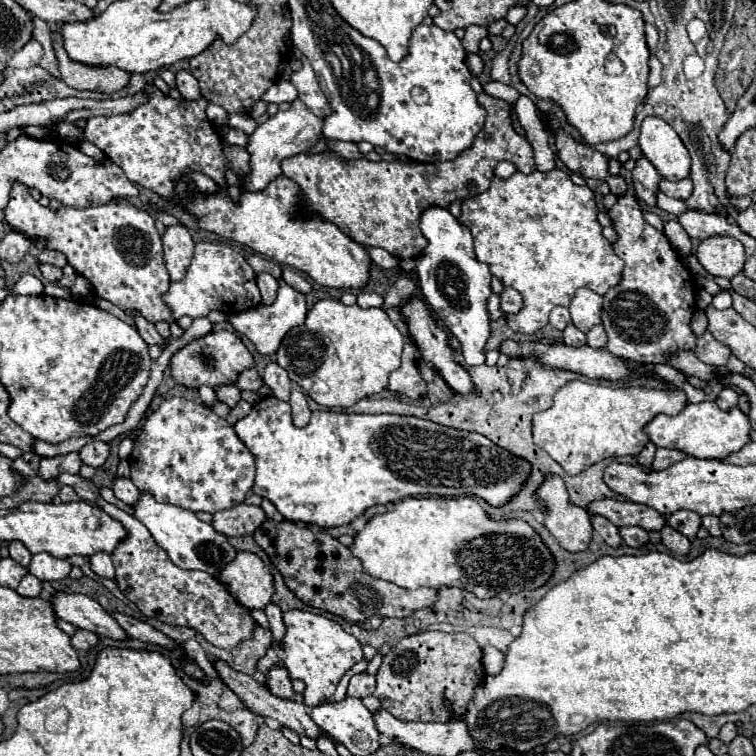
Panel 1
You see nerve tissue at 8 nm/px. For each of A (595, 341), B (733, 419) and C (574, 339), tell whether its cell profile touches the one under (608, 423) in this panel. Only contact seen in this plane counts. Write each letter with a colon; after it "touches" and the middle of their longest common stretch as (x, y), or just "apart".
A: apart
B: touches (657, 415)
C: apart

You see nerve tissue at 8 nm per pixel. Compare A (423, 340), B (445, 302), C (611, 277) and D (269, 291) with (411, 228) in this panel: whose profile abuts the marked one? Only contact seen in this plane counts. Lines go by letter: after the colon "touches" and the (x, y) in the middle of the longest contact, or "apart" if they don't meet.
A: apart
B: touches (420, 228)
C: touches (482, 192)
D: apart

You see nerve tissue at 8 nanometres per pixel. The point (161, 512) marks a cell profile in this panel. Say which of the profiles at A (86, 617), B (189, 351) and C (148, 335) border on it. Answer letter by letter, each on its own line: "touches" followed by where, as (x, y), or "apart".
A: apart
B: apart
C: apart

